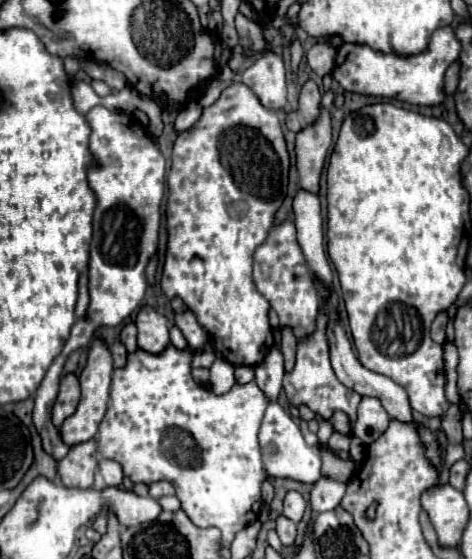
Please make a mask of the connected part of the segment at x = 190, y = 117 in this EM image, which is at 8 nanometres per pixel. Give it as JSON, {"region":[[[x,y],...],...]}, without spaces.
{"region":[[[197,101],[187,103],[187,105],[179,111],[179,115],[177,115],[177,119],[175,119],[175,129],[177,129],[177,131],[185,131],[185,129],[193,127],[193,123],[197,123],[197,119],[201,117],[201,111],[203,111],[203,107],[201,107]]]}

